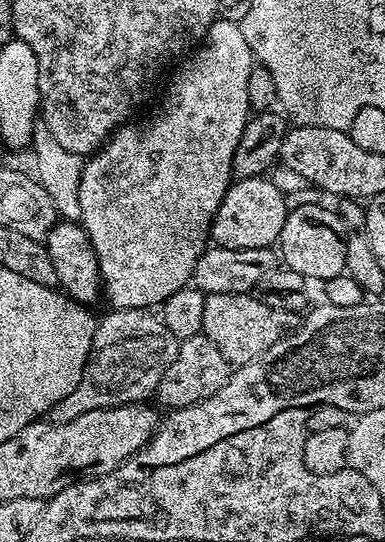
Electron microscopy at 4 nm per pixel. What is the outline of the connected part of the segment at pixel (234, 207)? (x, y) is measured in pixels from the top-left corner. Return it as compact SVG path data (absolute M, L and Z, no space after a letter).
M270 177L240 178L232 181L230 188L225 192L221 204L211 221L210 241L217 246L225 248L271 248L278 243L281 236L281 228L285 228L285 220L289 213L288 199L279 191Z

